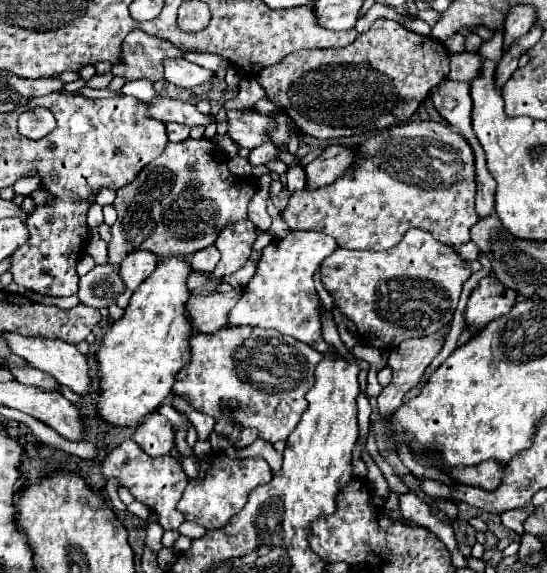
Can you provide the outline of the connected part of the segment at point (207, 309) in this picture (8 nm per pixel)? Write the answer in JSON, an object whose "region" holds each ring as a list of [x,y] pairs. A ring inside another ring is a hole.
{"region":[[[240,291],[230,293],[212,293],[212,295],[192,295],[186,309],[192,321],[192,327],[198,333],[214,333],[228,327],[228,315],[238,303]]]}

